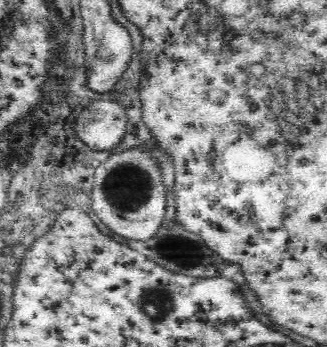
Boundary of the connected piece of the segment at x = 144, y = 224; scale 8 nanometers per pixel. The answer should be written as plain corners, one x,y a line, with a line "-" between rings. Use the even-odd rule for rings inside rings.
143,149
126,150
109,157
95,170
93,210
101,222
115,234
129,240
149,240
157,234
165,218
165,188
161,182
161,169
155,159

